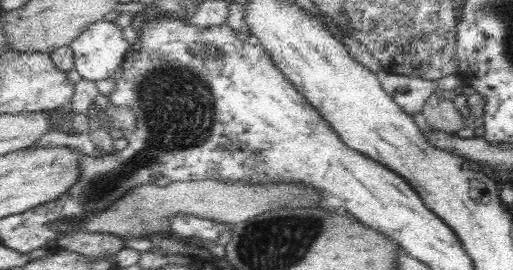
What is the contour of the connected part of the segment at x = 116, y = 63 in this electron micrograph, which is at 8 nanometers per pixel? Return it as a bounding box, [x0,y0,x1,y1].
[69,21,130,82]

